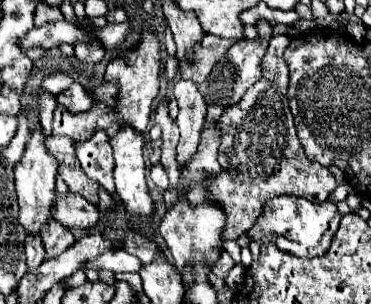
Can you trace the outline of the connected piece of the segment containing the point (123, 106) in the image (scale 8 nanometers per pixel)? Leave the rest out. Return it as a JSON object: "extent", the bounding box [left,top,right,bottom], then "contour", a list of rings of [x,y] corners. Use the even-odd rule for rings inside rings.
{"extent":[54,30,160,140],"contour":[[[146,30],[142,36],[142,42],[138,44],[138,48],[134,48],[132,52],[128,52],[122,58],[116,58],[112,62],[108,62],[106,74],[104,74],[104,82],[116,82],[118,84],[118,96],[116,96],[116,104],[114,106],[106,106],[106,102],[98,100],[92,92],[90,92],[90,100],[92,100],[92,108],[86,112],[78,112],[78,114],[70,114],[62,104],[58,104],[58,108],[54,110],[54,134],[58,136],[68,136],[72,140],[88,140],[92,138],[92,134],[96,130],[104,130],[108,134],[108,138],[114,138],[114,134],[118,134],[118,130],[122,126],[132,126],[138,132],[144,132],[148,128],[150,122],[150,114],[152,114],[152,106],[154,106],[154,98],[158,96],[158,72],[160,72],[160,38],[158,34],[154,34],[152,30]]]}

